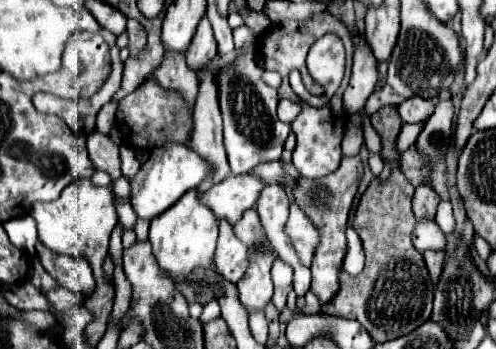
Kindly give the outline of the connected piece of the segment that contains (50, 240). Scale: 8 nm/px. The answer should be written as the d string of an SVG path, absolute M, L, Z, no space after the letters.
M88 178L74 180L72 184L68 184L64 188L64 192L60 194L58 200L54 200L54 202L36 202L32 206L30 216L38 224L38 238L50 250L60 252L60 254L70 254L70 256L82 256L82 258L90 260L94 280L96 280L96 288L86 298L84 306L90 312L110 312L112 304L114 304L114 284L110 280L106 280L102 264L104 264L104 258L108 254L110 232L118 222L112 188L110 186L108 188L94 186Z

